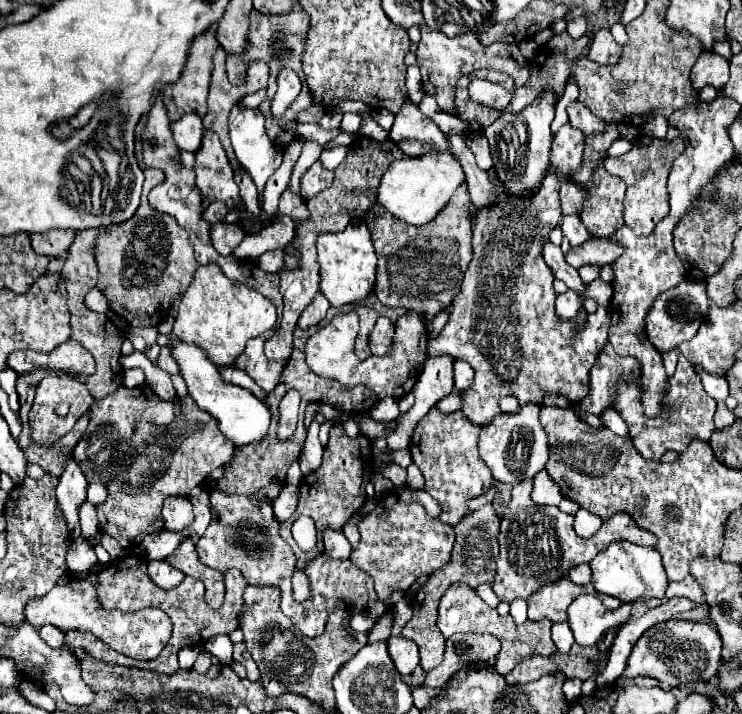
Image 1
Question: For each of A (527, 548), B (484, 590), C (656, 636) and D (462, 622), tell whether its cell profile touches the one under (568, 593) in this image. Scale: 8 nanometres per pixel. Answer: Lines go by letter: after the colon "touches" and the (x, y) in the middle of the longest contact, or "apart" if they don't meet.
A: touches (545, 584)
B: apart
C: apart
D: touches (540, 619)

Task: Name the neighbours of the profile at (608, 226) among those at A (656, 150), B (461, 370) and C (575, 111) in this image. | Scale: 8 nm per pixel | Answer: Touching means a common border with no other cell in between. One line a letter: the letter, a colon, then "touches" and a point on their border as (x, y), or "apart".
A: touches (623, 181)
B: apart
C: touches (597, 132)

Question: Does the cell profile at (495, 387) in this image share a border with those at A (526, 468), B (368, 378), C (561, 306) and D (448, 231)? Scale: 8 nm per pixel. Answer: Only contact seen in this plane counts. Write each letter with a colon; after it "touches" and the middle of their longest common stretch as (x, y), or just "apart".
A: touches (492, 418)
B: touches (425, 351)
C: touches (559, 317)
D: touches (466, 265)

